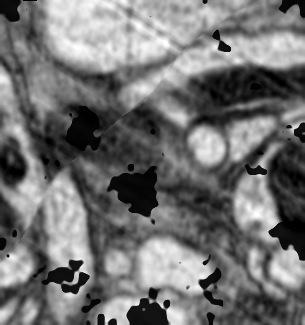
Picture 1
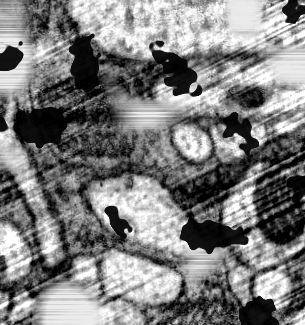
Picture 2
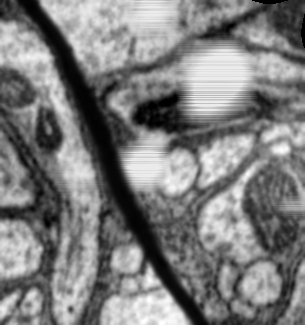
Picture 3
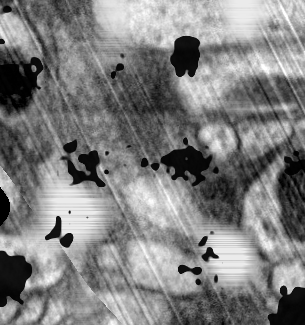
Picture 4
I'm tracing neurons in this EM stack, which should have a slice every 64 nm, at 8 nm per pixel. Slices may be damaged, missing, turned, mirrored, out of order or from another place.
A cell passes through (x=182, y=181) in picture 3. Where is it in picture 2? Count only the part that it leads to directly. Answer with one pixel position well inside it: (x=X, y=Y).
(x=194, y=143)

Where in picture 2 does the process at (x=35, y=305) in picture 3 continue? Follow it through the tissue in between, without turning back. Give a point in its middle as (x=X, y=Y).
(x=25, y=302)

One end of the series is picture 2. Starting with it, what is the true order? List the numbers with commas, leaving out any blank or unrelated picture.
2, 4, 1, 3

